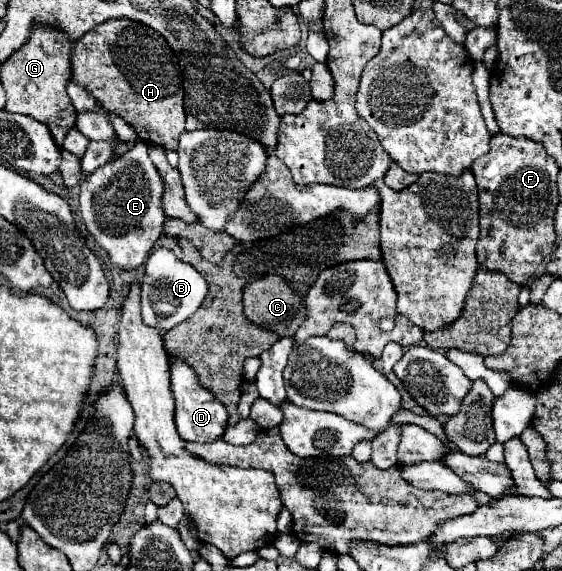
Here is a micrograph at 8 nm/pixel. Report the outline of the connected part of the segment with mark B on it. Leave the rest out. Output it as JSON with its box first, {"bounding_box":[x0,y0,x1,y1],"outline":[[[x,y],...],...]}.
{"bounding_box":[142,248,208,334],"outline":[[[158,248],[150,258],[146,260],[146,276],[142,282],[142,318],[144,324],[156,328],[160,334],[166,334],[172,330],[172,326],[186,320],[190,314],[194,314],[202,300],[206,298],[208,284],[204,276],[190,264],[180,262],[172,250]]]}

